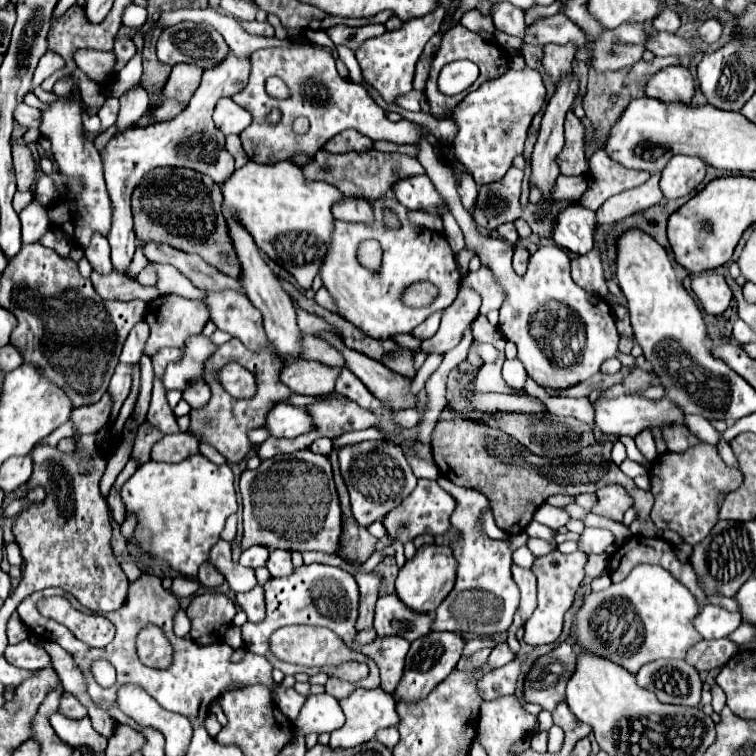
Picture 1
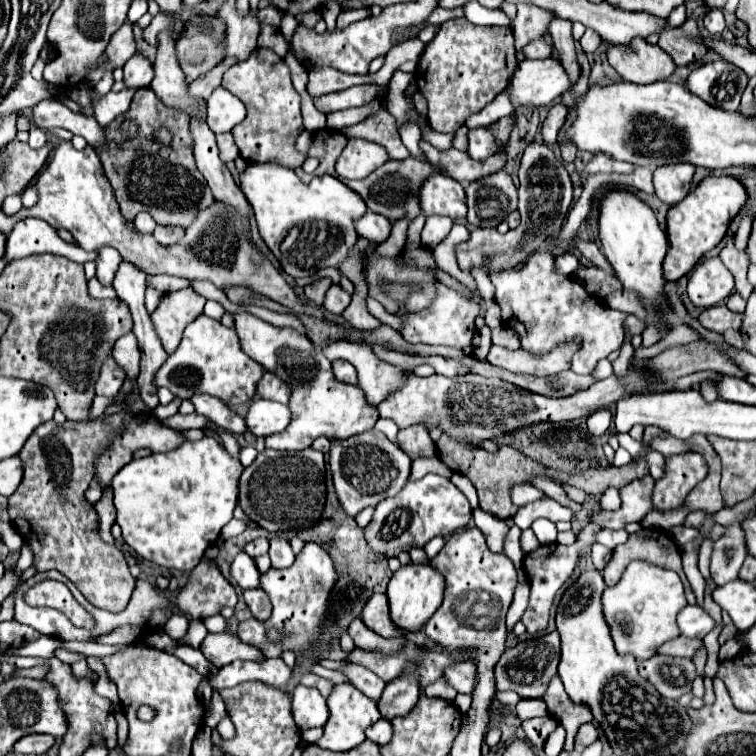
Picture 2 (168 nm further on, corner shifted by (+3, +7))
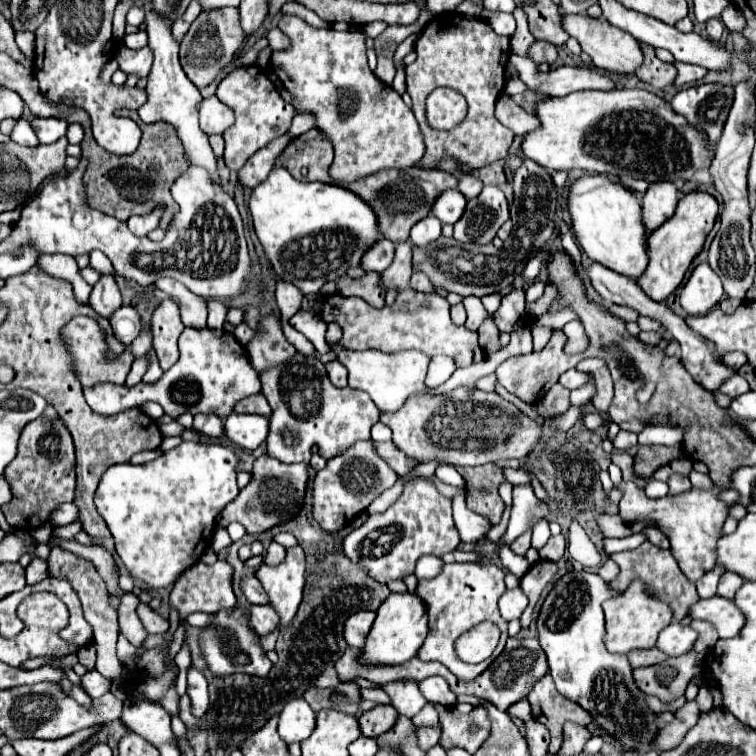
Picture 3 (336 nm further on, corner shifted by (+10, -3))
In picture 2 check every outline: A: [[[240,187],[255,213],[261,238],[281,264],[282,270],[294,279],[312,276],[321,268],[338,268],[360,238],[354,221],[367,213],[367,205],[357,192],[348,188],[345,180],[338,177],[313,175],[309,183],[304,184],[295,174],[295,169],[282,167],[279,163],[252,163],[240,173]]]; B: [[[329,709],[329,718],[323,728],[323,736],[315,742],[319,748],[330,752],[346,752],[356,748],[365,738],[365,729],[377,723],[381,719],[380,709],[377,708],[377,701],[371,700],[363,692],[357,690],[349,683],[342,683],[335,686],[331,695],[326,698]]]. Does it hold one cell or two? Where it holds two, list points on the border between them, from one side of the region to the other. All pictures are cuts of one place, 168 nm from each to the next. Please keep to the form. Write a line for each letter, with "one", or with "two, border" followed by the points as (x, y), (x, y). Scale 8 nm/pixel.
A: one
B: one

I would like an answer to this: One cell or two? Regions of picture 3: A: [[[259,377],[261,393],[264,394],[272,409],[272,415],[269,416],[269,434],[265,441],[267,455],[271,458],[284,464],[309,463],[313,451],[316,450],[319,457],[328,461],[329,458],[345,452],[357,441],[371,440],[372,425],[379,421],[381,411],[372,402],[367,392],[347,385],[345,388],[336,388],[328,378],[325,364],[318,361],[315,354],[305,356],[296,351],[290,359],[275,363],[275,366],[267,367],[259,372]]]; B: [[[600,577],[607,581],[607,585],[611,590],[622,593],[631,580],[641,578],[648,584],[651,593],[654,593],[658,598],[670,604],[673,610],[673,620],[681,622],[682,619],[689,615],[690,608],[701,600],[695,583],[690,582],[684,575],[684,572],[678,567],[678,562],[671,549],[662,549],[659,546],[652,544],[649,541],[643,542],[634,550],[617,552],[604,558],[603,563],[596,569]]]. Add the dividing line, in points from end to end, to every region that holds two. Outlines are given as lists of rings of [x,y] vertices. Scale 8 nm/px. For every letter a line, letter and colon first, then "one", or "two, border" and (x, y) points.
A: one
B: two, border (608, 558), (617, 565), (618, 573), (607, 581)

